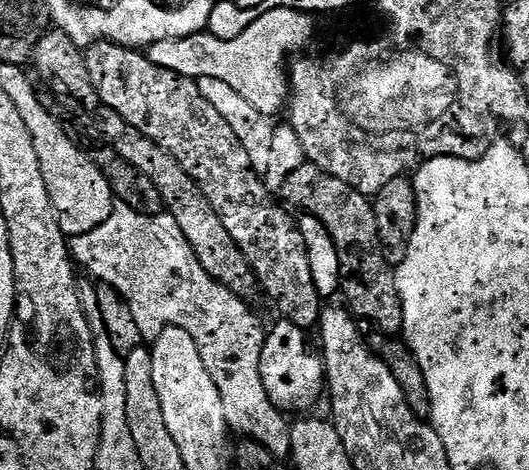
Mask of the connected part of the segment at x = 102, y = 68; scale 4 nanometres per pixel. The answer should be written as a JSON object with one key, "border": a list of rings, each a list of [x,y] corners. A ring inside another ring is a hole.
{"border":[[[96,42],[84,51],[85,74],[91,80],[102,107],[110,106],[116,117],[122,118],[128,126],[147,136],[159,148],[163,148],[181,165],[183,172],[197,181],[203,196],[215,208],[219,220],[223,220],[223,228],[235,240],[235,244],[243,252],[245,259],[257,276],[260,289],[269,293],[271,301],[277,305],[280,317],[284,321],[295,324],[300,330],[312,331],[321,321],[323,299],[311,280],[311,264],[307,260],[307,248],[303,244],[303,236],[299,232],[294,215],[282,208],[276,201],[272,202],[270,191],[253,169],[247,148],[231,132],[231,124],[215,112],[213,105],[199,92],[196,81],[184,78],[167,68],[159,68],[159,64],[151,64],[151,60],[140,49],[128,46],[116,46],[114,42]]]}

